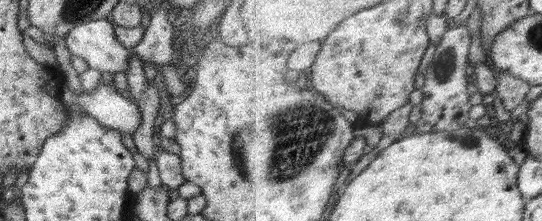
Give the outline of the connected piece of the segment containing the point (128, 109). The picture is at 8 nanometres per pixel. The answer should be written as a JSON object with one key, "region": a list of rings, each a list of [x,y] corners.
{"region":[[[102,80],[90,93],[77,96],[70,96],[62,89],[59,99],[65,108],[77,104],[98,124],[122,134],[134,134],[141,124],[138,103],[119,94],[114,84],[104,84]]]}

